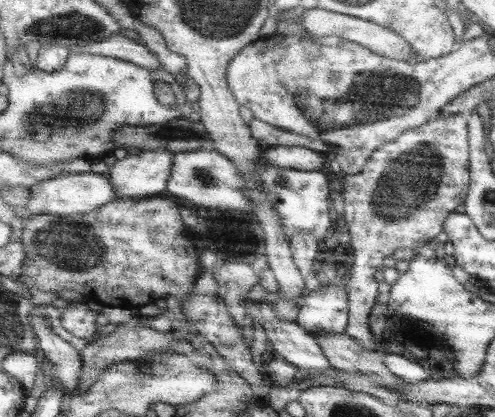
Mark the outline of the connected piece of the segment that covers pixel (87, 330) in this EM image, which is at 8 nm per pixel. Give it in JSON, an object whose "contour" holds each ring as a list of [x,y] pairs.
{"contour":[[[67,302],[58,319],[61,326],[75,338],[91,337],[95,332],[94,312],[85,303]]]}

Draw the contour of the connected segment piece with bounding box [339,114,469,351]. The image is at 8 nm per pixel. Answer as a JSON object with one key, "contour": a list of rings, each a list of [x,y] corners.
{"contour":[[[465,114],[435,117],[417,128],[406,130],[385,144],[378,146],[364,162],[357,174],[340,176],[339,188],[343,197],[343,222],[349,232],[351,247],[351,275],[345,282],[348,298],[348,321],[343,332],[357,341],[363,348],[374,350],[375,340],[367,324],[367,314],[371,310],[375,296],[379,296],[377,280],[373,277],[375,270],[382,268],[382,258],[393,254],[394,250],[413,249],[430,242],[442,231],[443,219],[453,213],[453,208],[464,202],[469,183],[468,142],[466,137]]]}

